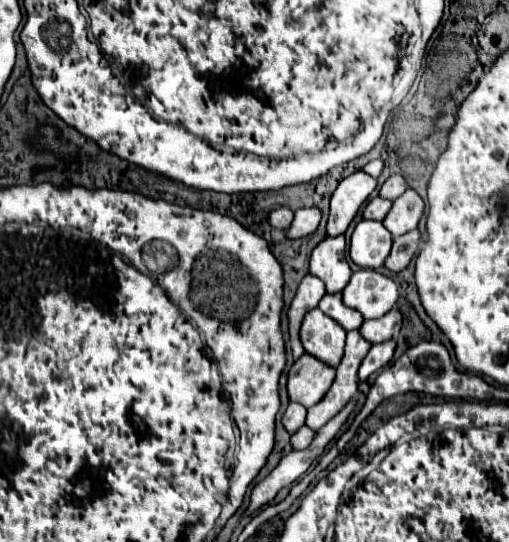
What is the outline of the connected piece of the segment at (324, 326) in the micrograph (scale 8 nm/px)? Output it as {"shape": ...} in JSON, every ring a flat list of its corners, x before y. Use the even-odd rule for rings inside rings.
{"shape":[[314,308,304,316,300,340,310,356,336,368,344,352,346,332,342,332,342,328,338,328,338,324,334,324,334,320,330,320,322,310]]}

